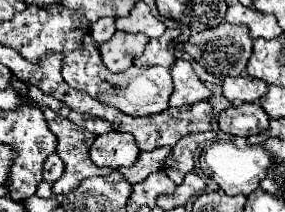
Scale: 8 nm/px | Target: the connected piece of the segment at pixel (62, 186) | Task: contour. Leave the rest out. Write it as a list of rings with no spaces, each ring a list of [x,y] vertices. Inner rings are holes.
[[[43,108],[43,114],[51,132],[57,136],[57,154],[65,162],[63,176],[53,182],[53,196],[73,192],[85,178],[97,174],[105,176],[111,172],[109,168],[95,166],[89,158],[89,148],[95,140],[93,132],[87,132],[85,128],[77,126],[75,122],[59,116],[49,108]]]

